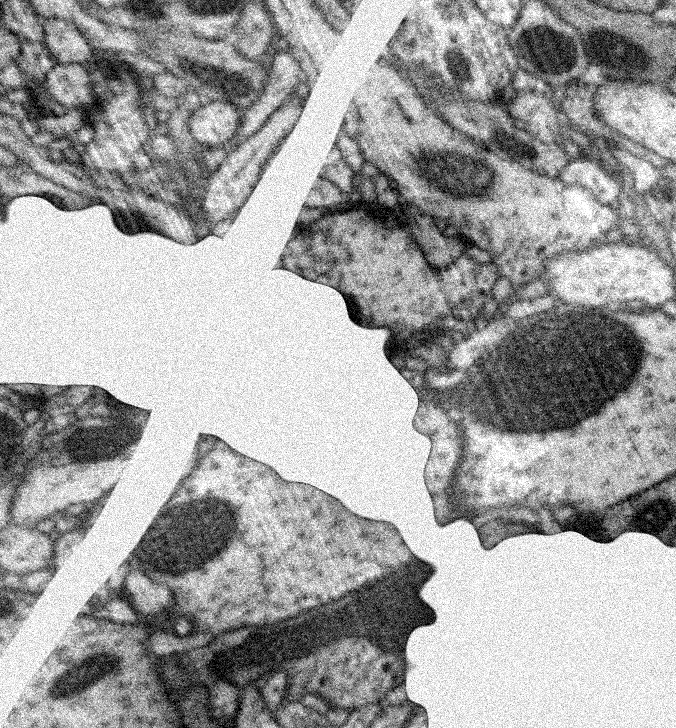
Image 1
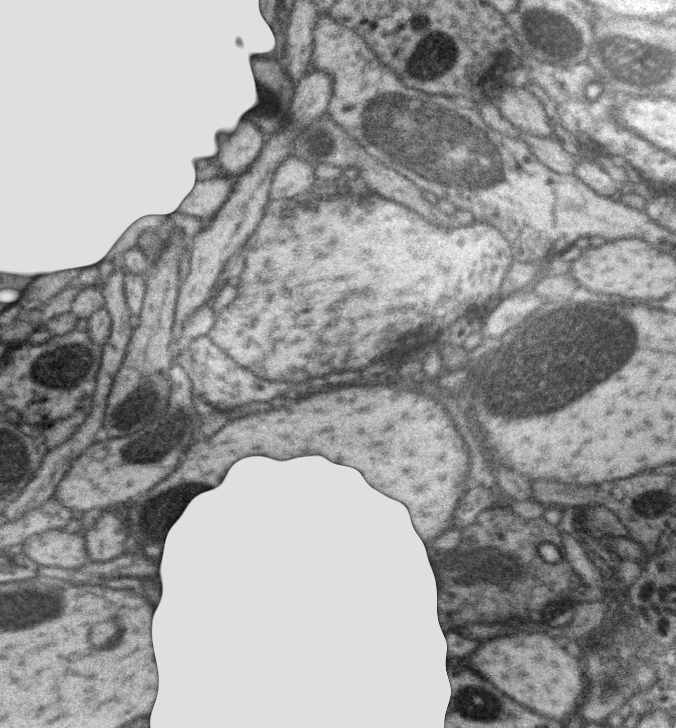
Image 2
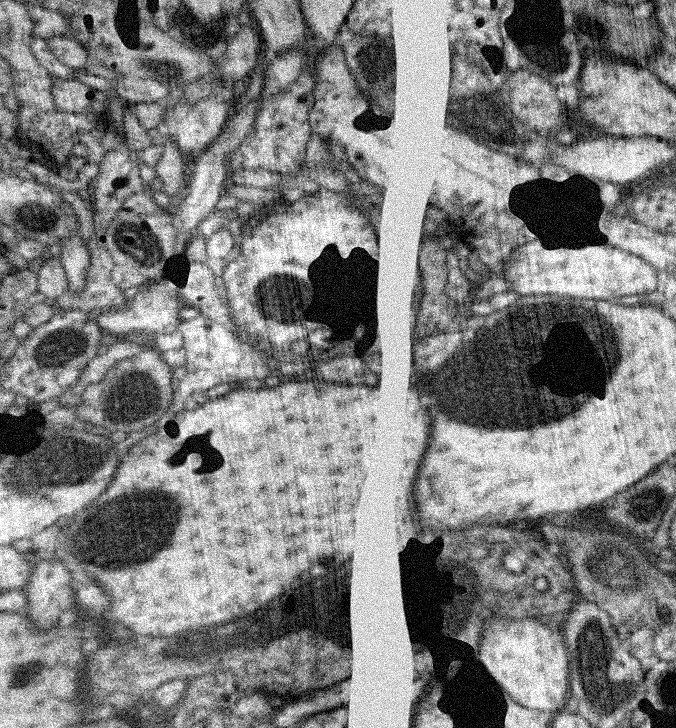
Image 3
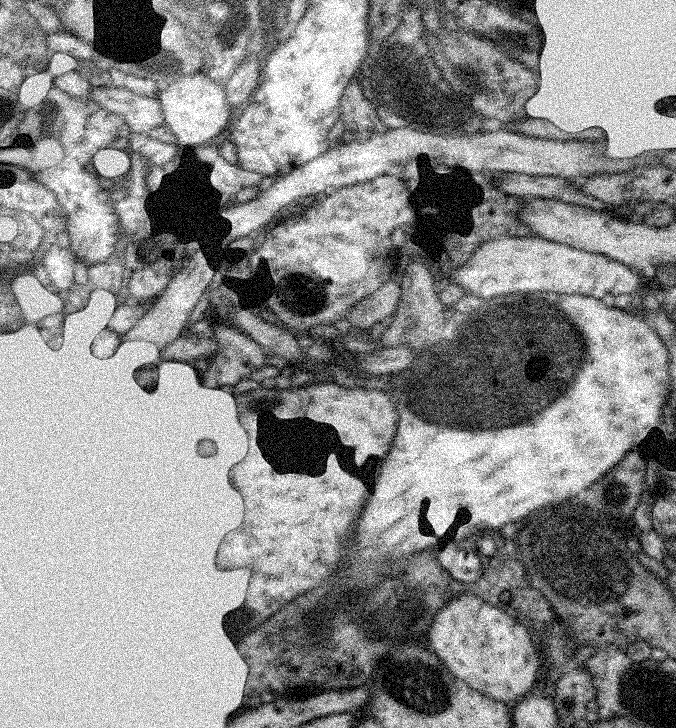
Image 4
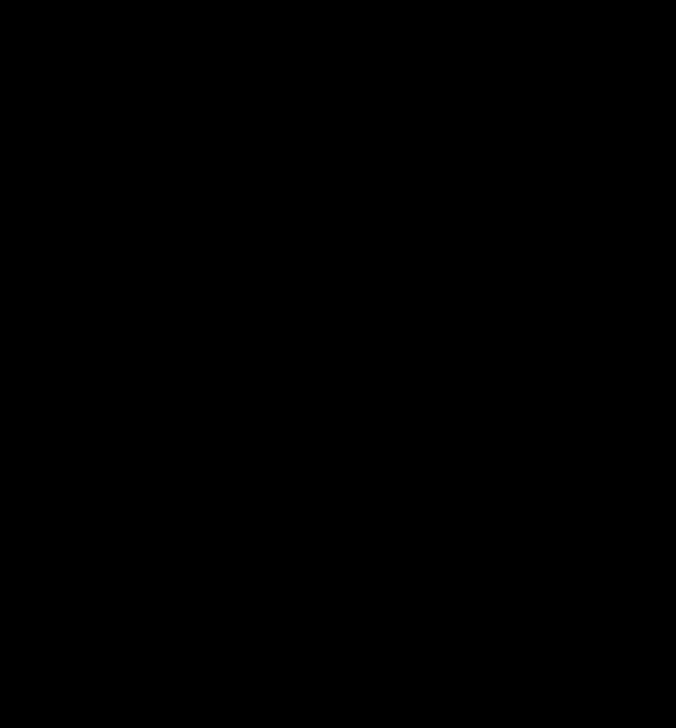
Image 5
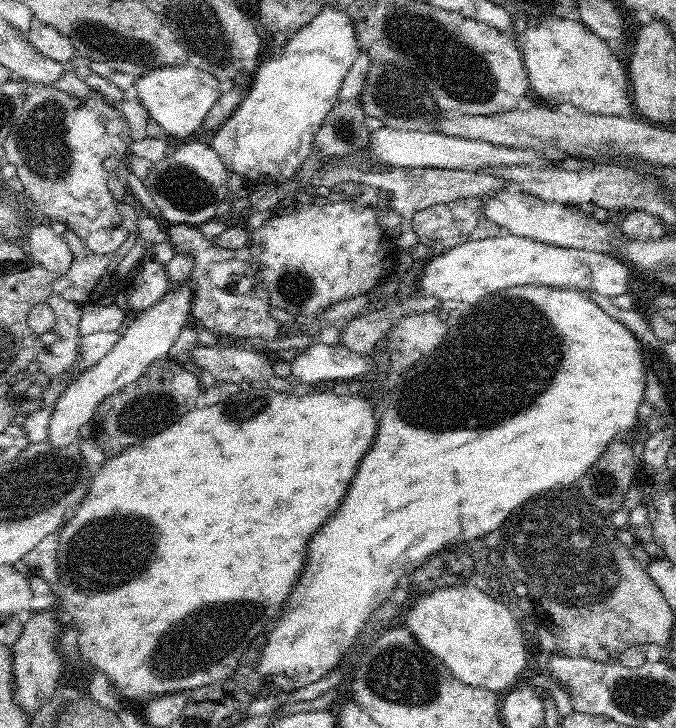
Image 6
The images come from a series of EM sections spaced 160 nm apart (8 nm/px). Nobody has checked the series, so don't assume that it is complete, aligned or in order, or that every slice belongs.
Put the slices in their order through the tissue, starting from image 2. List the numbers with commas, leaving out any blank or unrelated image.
2, 1, 3, 4, 6

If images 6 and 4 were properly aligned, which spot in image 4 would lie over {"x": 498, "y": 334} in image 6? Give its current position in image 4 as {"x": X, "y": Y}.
{"x": 498, "y": 334}

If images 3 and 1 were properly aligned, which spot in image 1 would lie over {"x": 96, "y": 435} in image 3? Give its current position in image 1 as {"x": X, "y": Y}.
{"x": 99, "y": 424}

